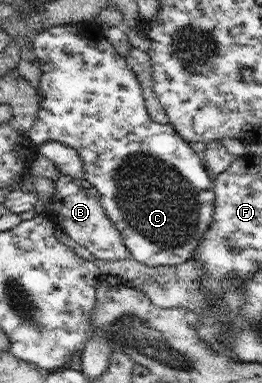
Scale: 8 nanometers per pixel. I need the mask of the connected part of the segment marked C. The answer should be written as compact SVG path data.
M94 20L63 24L62 26L50 26L40 31L33 40L37 59L40 61L42 75L40 75L40 90L43 92L44 101L40 103L36 120L27 133L31 141L40 146L48 141L58 141L66 146L71 146L82 157L85 176L99 192L99 201L110 217L114 226L120 231L125 247L138 262L146 266L178 265L186 262L194 256L195 248L202 242L206 231L213 219L215 209L214 181L208 172L202 155L196 153L190 143L186 142L180 133L170 123L160 124L148 114L144 100L143 90L136 74L129 68L127 60L113 47L113 44L105 37L105 29L100 28Z

